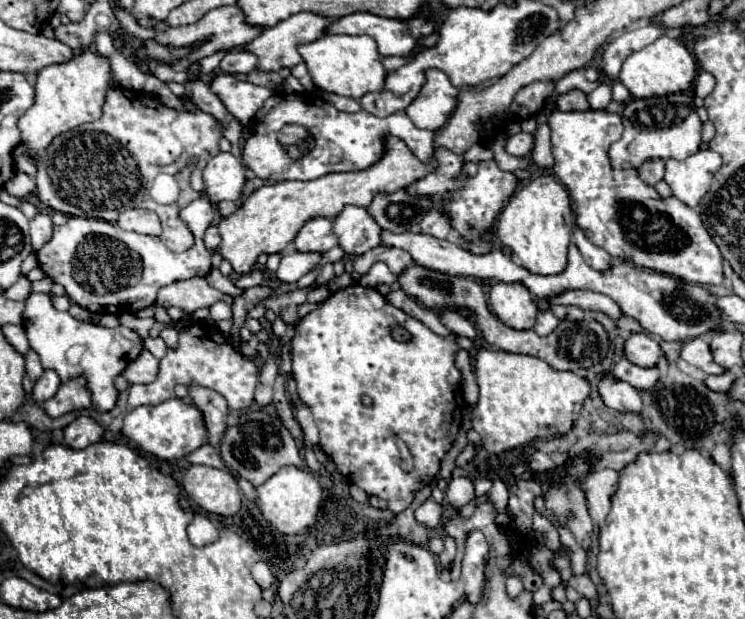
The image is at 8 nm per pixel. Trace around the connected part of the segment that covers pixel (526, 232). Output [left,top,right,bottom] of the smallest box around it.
[498,176,574,274]

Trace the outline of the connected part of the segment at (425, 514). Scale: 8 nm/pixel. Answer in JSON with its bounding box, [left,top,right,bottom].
[416,498,442,528]

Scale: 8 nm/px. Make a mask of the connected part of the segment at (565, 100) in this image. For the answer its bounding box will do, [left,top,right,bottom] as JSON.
[556,90,590,110]

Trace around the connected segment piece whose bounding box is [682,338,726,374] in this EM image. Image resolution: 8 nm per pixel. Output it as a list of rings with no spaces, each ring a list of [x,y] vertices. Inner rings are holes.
[[[694,338],[694,340],[686,342],[684,348],[682,348],[682,358],[690,366],[696,366],[706,374],[724,374],[726,372],[720,364],[714,362],[710,346],[708,346],[708,342],[704,338]]]

